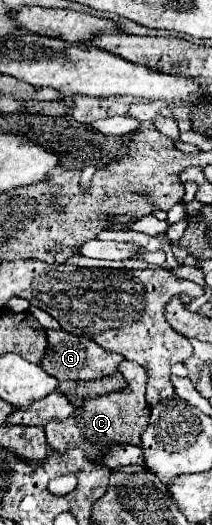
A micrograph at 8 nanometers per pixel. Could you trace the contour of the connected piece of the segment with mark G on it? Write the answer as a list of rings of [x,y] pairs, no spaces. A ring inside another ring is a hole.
[[[47,331],[47,351],[43,355],[41,367],[53,375],[59,381],[89,381],[89,379],[101,379],[105,375],[111,375],[117,371],[119,363],[123,361],[121,355],[109,353],[91,339],[79,337],[79,335],[69,335],[67,331]]]

